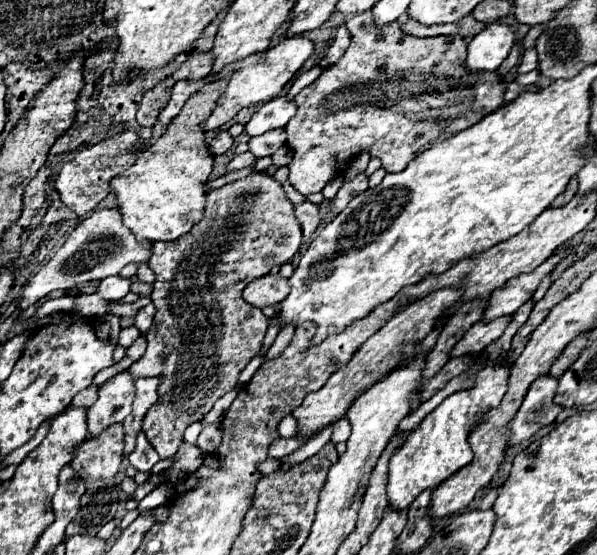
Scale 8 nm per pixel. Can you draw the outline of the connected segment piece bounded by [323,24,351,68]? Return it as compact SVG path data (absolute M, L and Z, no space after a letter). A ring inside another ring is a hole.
M343 24L343 26L339 26L339 30L337 30L337 36L335 36L335 40L333 40L333 44L329 46L329 52L327 52L327 56L323 58L323 68L327 68L329 64L333 64L345 50L347 50L347 46L349 46L349 38L351 38L351 34L347 32L347 26Z

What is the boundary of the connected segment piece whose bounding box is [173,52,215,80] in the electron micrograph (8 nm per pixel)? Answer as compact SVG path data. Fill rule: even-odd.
M211 52L197 54L197 56L189 58L187 62L183 62L173 74L185 74L187 80L199 80L209 74L209 70L213 68L213 62L215 62L215 58Z

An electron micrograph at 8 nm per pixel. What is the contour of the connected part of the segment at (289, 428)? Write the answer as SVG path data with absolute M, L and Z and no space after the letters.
M285 416L278 425L278 432L281 437L290 438L297 435L297 421L293 416Z

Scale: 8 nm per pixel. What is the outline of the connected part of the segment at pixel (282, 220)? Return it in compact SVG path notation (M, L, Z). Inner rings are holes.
M253 172L243 180L211 190L207 196L205 216L191 228L191 232L171 242L153 244L149 268L157 276L151 294L157 314L151 330L147 332L147 352L137 364L133 364L133 368L129 368L129 372L133 378L163 378L159 402L149 408L143 420L143 432L163 460L175 456L185 428L197 420L203 420L213 404L237 386L241 368L245 368L245 364L249 364L249 360L261 348L269 320L259 308L241 298L243 288L255 278L269 274L273 266L289 262L297 254L299 246L301 226L293 214L293 204L289 202L283 186L273 176L263 172Z

